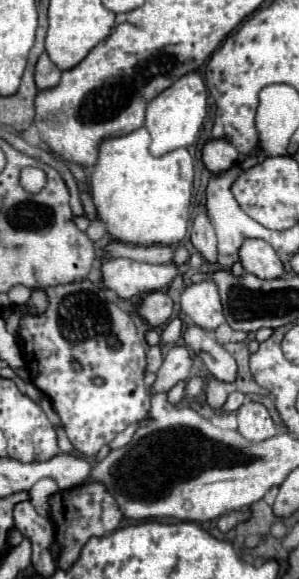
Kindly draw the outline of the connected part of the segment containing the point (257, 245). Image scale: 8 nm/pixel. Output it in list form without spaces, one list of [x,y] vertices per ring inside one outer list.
[[[247,239],[239,249],[239,257],[245,271],[259,279],[275,279],[283,275],[283,263],[267,241]]]

